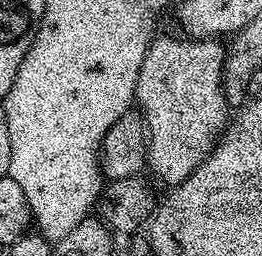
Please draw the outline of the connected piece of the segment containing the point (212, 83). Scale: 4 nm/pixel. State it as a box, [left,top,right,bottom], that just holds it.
[135,36,227,181]

